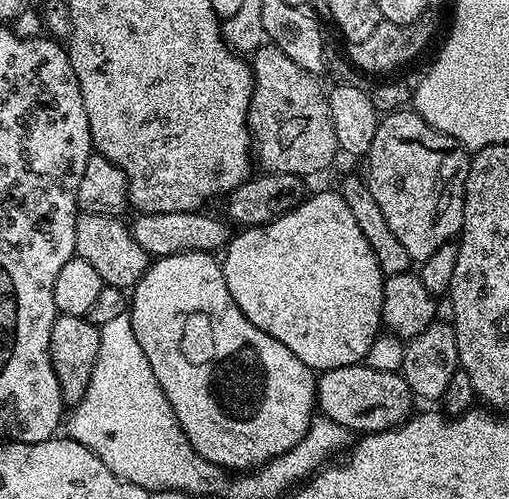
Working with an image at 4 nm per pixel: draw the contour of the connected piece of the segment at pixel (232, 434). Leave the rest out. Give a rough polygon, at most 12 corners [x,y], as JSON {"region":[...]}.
{"region":[[213,254],[157,257],[134,336],[202,459],[307,435],[317,374]]}

